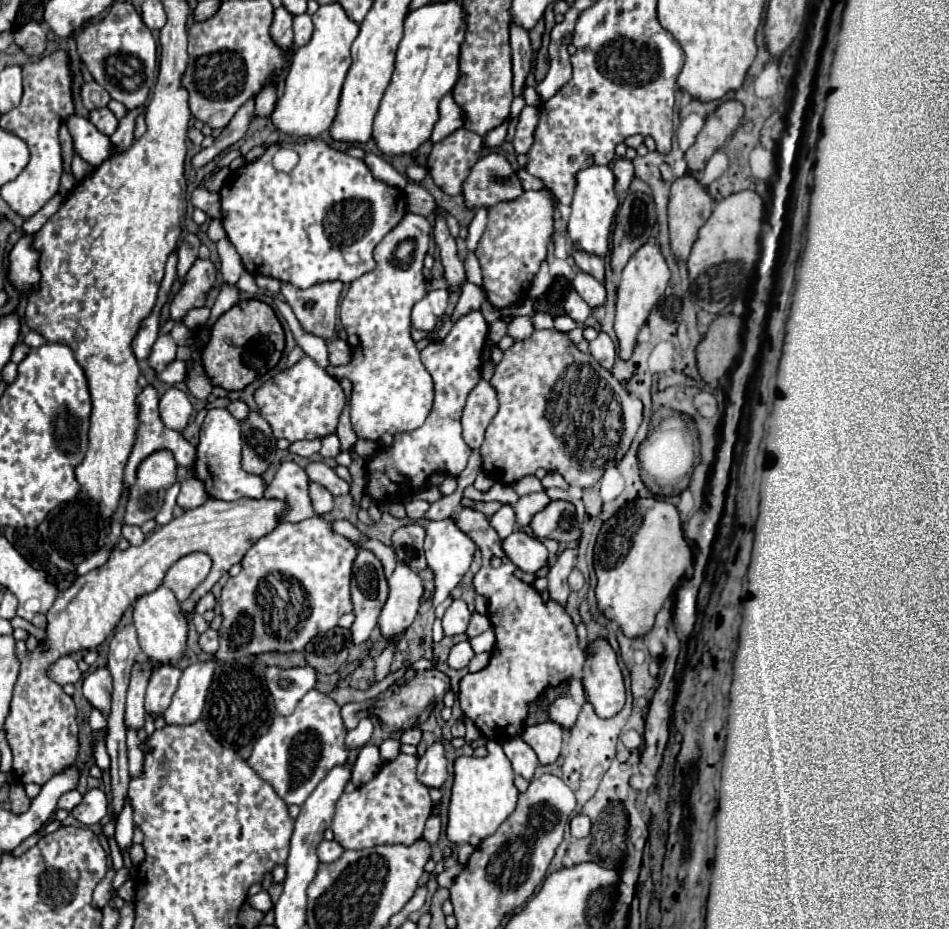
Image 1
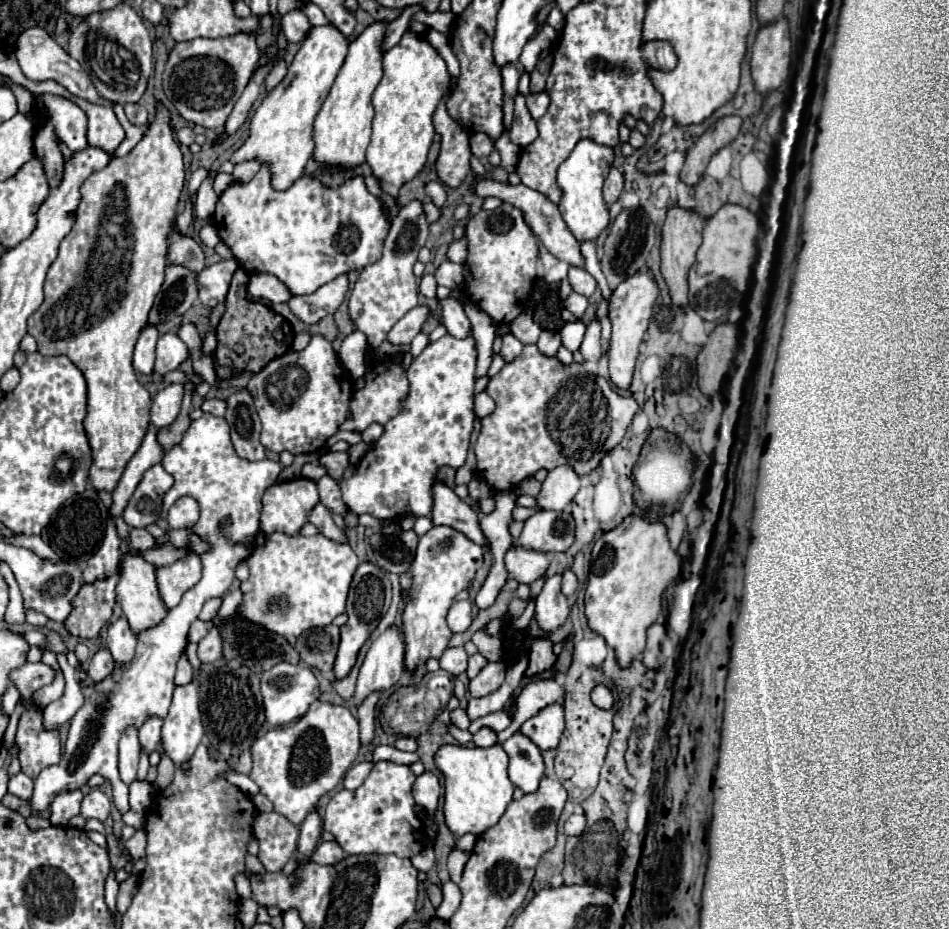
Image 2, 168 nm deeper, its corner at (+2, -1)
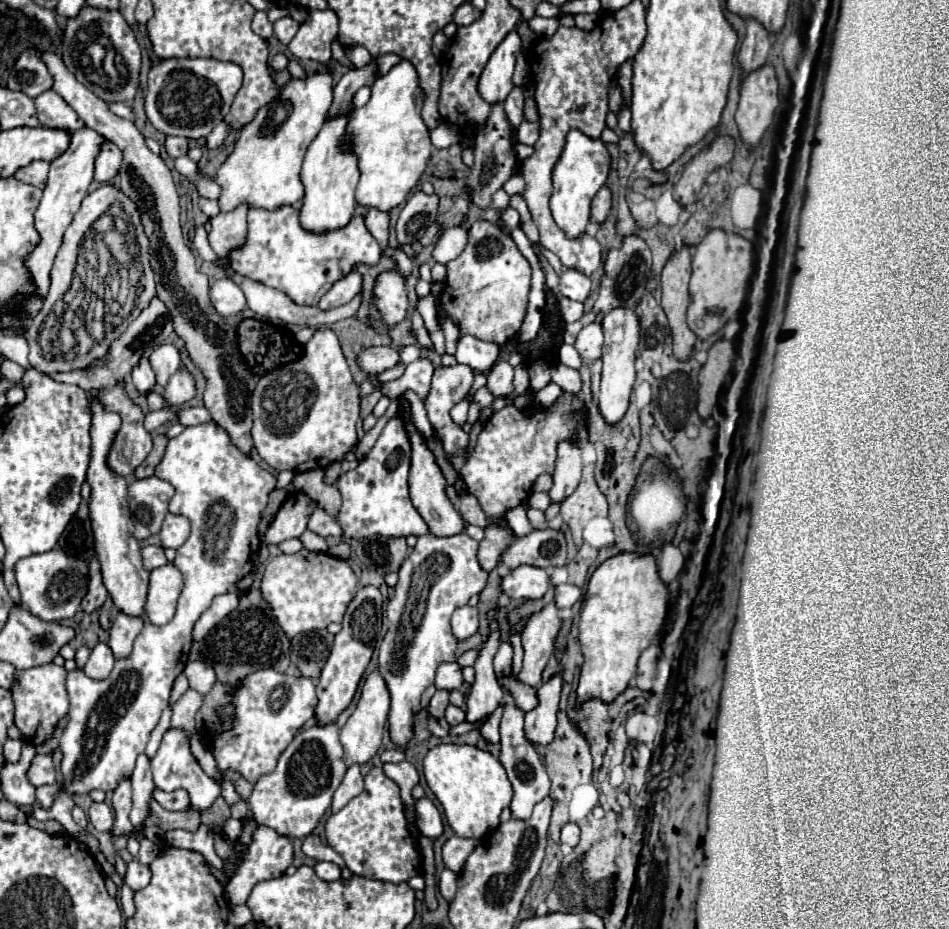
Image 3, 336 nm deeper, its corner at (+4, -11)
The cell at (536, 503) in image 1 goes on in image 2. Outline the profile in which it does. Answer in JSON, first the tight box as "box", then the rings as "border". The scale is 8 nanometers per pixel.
{"box":[536,466,580,512],"border":[[[558,466],[556,470],[550,470],[540,494],[536,496],[536,508],[540,510],[558,510],[562,512],[568,502],[576,496],[580,490],[580,478],[570,466]]]}

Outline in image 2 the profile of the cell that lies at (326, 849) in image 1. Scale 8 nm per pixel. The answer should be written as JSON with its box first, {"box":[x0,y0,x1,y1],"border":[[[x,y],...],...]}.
{"box":[312,842,344,866],"border":[[[322,842],[316,852],[312,854],[312,862],[316,864],[322,864],[322,866],[328,866],[328,864],[336,864],[344,858],[344,850],[340,848],[338,842]]]}

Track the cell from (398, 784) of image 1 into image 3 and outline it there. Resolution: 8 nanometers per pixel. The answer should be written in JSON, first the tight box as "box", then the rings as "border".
{"box":[326,768,422,884],"border":[[[372,768],[364,778],[362,794],[352,798],[338,814],[328,816],[326,840],[328,846],[344,858],[348,870],[356,876],[400,884],[422,872],[416,842],[406,828],[400,788],[396,782],[386,778],[382,768]]]}

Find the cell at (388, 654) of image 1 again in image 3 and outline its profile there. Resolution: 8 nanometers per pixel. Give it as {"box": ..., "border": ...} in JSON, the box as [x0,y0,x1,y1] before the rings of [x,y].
{"box":[332,766,364,812],"border":[[[354,766],[354,768],[348,768],[346,770],[346,776],[340,784],[340,788],[336,790],[334,794],[334,800],[332,800],[332,812],[340,812],[354,796],[358,796],[364,788],[364,782],[362,782],[362,774],[360,774],[360,768]]]}

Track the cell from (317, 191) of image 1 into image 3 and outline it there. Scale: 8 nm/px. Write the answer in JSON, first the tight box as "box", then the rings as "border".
{"box":[230,206,380,306],"border":[[[282,206],[274,212],[252,208],[248,212],[248,240],[242,248],[230,252],[230,266],[242,276],[264,286],[282,290],[292,302],[316,306],[332,284],[348,274],[354,264],[378,264],[380,246],[366,230],[364,218],[354,216],[342,230],[312,234],[298,224],[298,212],[292,206]]]}

